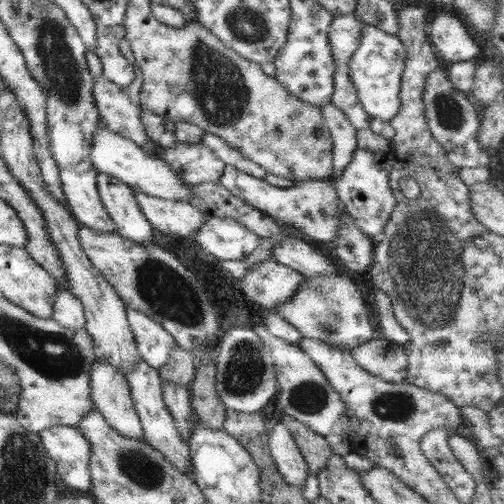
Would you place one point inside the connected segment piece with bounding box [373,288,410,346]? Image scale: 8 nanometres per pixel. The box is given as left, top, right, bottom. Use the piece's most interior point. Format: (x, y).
(389, 328)

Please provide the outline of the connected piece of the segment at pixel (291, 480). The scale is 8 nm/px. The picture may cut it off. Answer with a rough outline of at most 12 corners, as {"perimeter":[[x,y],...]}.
{"perimeter":[[281,418],[268,430],[270,454],[284,482],[303,490],[310,472]]}

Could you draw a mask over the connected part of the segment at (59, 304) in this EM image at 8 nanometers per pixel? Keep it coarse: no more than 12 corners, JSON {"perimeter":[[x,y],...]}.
{"perimeter":[[58,286],[51,318],[68,330],[84,329],[80,300]]}

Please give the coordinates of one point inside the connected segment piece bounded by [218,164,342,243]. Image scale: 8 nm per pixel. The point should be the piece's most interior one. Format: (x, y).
(311, 206)

